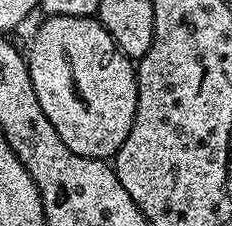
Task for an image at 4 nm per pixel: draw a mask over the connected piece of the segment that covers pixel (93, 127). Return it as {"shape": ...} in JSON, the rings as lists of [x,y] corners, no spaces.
{"shape":[[[46,16],[44,22],[34,32],[34,41],[30,44],[30,52],[26,56],[26,65],[30,71],[32,78],[32,90],[36,90],[36,98],[40,102],[40,110],[44,110],[44,114],[48,114],[48,122],[52,122],[52,126],[56,126],[56,134],[62,136],[64,146],[68,146],[68,150],[78,152],[84,158],[92,158],[93,160],[109,161],[113,153],[120,150],[121,144],[126,137],[126,130],[132,126],[134,121],[134,101],[136,99],[136,68],[133,63],[128,62],[128,58],[116,46],[116,42],[112,40],[108,34],[108,30],[104,30],[104,26],[100,21],[92,16],[84,18],[72,18],[71,16]]]}

